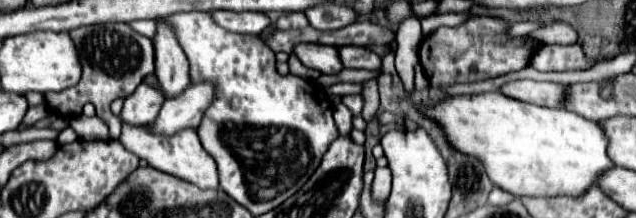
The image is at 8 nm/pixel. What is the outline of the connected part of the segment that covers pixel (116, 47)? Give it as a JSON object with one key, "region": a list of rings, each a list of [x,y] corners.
{"region":[[[104,23],[104,25],[88,25],[70,31],[70,37],[78,49],[82,77],[74,87],[74,93],[46,93],[46,105],[52,115],[60,117],[78,117],[86,103],[96,107],[96,115],[108,125],[110,139],[120,139],[120,119],[112,115],[110,103],[116,97],[128,97],[142,83],[142,79],[154,71],[154,51],[152,41],[126,23]]]}

